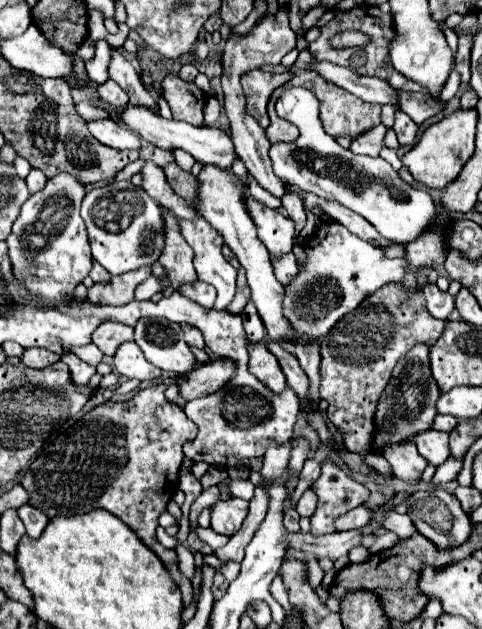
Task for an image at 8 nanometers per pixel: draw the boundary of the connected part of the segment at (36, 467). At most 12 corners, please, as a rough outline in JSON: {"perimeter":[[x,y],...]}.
{"perimeter":[[163,378],[83,414],[21,484],[49,518],[105,508],[155,538],[195,424]]}

